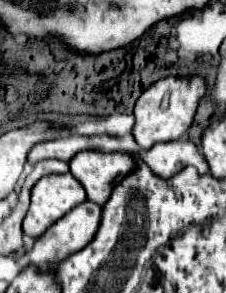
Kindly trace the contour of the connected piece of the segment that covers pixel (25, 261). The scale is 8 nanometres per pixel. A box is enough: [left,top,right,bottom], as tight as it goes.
[19,200,101,272]

